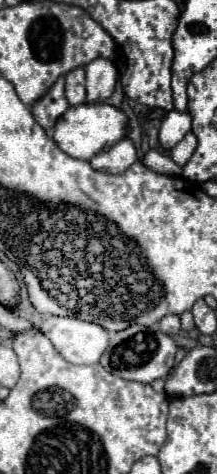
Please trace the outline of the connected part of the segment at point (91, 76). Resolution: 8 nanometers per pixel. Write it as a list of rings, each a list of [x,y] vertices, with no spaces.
[[[95,59],[85,67],[87,75],[87,103],[105,101],[115,91],[117,69],[109,59]]]

